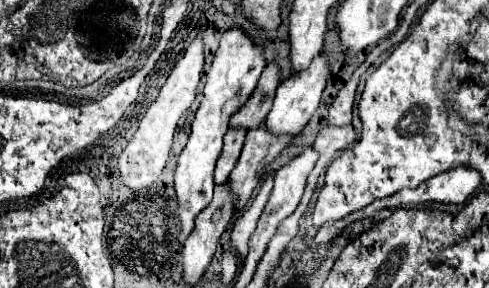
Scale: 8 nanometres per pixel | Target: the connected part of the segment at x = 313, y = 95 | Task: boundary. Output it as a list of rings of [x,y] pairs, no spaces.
[[[316,56],[316,60],[312,60],[308,70],[284,80],[276,90],[274,106],[272,106],[270,114],[266,116],[266,130],[274,136],[284,136],[284,134],[298,136],[306,128],[312,114],[316,112],[316,108],[320,104],[320,98],[322,98],[322,90],[324,90],[328,78],[330,78],[330,70],[326,66],[326,58]]]

